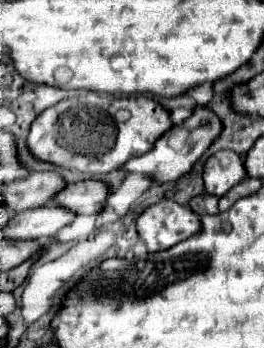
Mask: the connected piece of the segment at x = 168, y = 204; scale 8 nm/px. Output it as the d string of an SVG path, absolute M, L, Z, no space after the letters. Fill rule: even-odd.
M162 200L148 206L136 220L140 240L150 252L172 248L176 242L190 238L200 230L200 218L172 200Z

